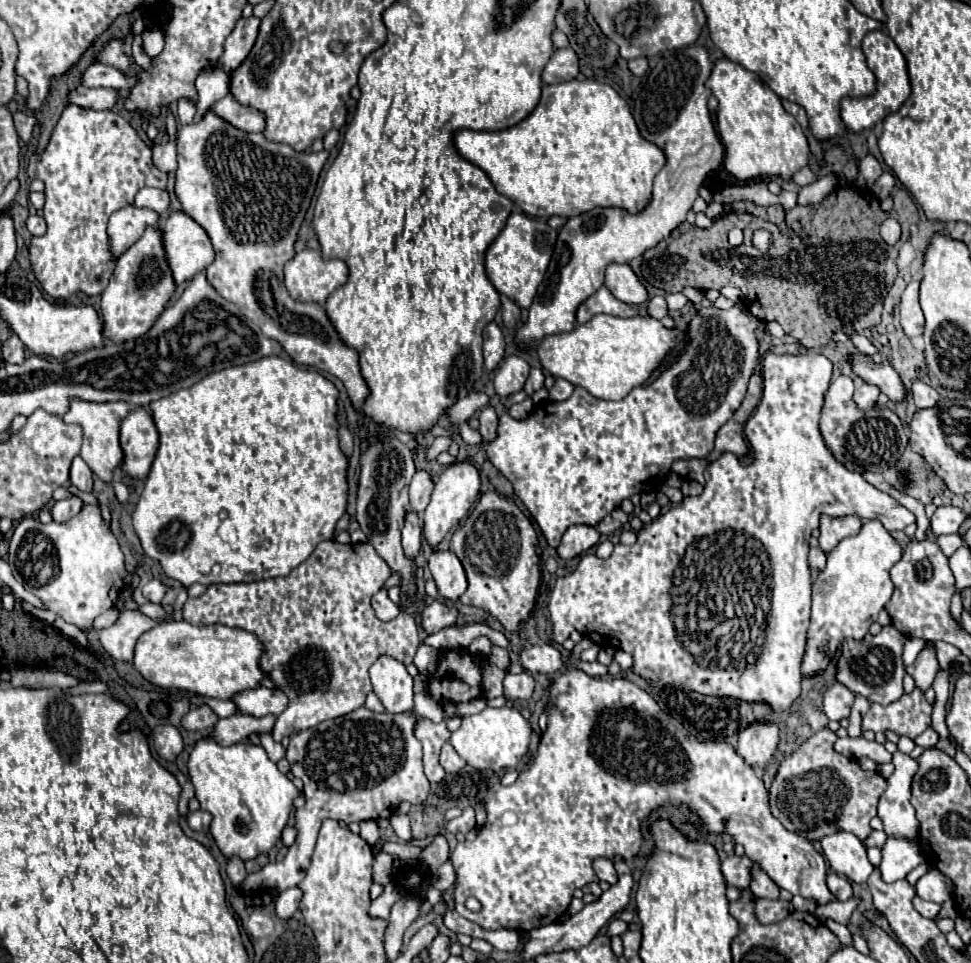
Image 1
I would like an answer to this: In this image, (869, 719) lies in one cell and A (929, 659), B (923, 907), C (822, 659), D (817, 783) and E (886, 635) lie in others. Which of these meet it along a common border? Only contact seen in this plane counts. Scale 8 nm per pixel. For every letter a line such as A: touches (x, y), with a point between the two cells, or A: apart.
A: touches (919, 688)
B: apart
C: apart
D: apart
E: touches (889, 703)

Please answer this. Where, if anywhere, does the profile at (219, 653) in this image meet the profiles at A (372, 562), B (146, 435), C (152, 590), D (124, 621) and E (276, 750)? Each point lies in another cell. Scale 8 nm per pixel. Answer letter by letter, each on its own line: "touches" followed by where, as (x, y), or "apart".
A: touches (239, 628)
B: apart
C: apart
D: touches (145, 632)
E: apart

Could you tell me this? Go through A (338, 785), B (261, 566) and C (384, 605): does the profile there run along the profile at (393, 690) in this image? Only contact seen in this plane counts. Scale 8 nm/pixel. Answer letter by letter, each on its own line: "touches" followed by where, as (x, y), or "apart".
A: touches (398, 712)
B: apart
C: apart

